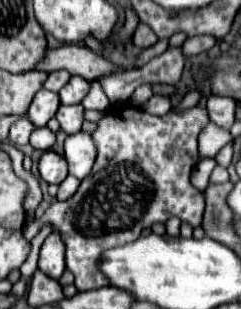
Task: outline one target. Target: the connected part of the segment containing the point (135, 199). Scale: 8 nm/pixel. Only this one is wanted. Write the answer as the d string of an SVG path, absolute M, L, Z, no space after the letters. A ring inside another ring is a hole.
M134 107L110 109L98 121L96 131L92 133L92 141L96 143L98 155L96 155L90 175L82 179L78 191L70 199L52 203L40 219L26 223L22 235L28 241L32 241L36 233L40 233L40 229L48 223L52 231L60 233L66 245L66 267L74 273L76 289L90 291L90 289L110 285L110 279L100 271L100 257L106 249L132 243L142 235L144 229L150 229L154 223L166 223L170 217L180 217L184 223L192 227L200 225L202 213L204 213L204 195L196 187L190 187L190 173L192 173L192 167L200 161L198 133L204 129L208 121L210 119L208 119L206 109L200 109L200 107L192 107L184 111L170 111L164 117L156 117L156 115L150 115ZM140 173L146 179L150 179L152 187L148 187L148 181L140 181Z

